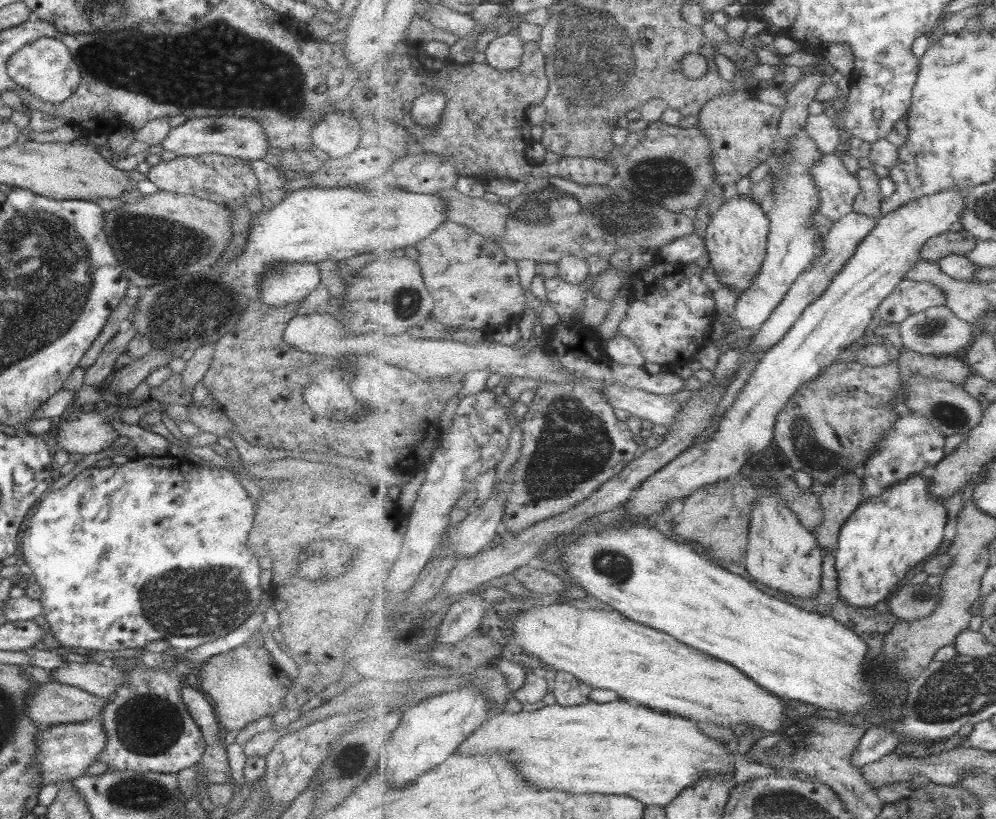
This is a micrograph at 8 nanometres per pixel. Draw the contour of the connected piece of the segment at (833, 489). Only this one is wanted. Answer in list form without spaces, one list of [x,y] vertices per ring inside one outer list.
[[[847,473],[824,485],[822,495],[822,524],[814,532],[819,546],[826,554],[837,552],[839,536],[845,522],[866,501],[864,483],[859,473]]]

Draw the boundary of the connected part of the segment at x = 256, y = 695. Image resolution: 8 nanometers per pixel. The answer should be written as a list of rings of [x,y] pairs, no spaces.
[[[256,632],[237,648],[211,656],[195,674],[201,690],[213,706],[219,726],[223,731],[235,733],[247,722],[255,722],[261,716],[281,715],[283,700],[293,686],[293,682],[265,650],[263,641]]]

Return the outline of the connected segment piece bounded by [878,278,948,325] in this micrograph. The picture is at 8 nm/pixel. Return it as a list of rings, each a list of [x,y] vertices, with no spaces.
[[[903,279],[898,287],[880,304],[879,318],[889,325],[901,324],[912,315],[931,307],[948,304],[942,288],[925,281]]]

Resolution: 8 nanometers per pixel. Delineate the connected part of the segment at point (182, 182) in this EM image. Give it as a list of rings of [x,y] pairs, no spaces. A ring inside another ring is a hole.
[[[219,153],[200,154],[194,157],[177,156],[169,161],[161,159],[157,164],[149,167],[149,172],[147,172],[146,176],[147,180],[153,183],[159,191],[196,196],[201,200],[208,200],[224,206],[225,204],[226,206],[240,206],[243,204],[247,207],[249,198],[255,196],[255,191],[258,191],[258,182],[254,172],[245,160],[223,156]]]

